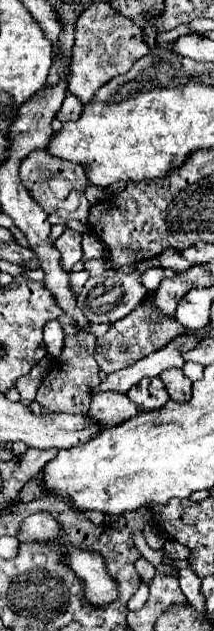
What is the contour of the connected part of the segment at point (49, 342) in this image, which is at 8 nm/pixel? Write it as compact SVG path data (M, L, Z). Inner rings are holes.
M49 321L45 325L45 345L47 345L47 353L51 357L57 357L63 351L63 341L65 341L63 325L59 321Z

